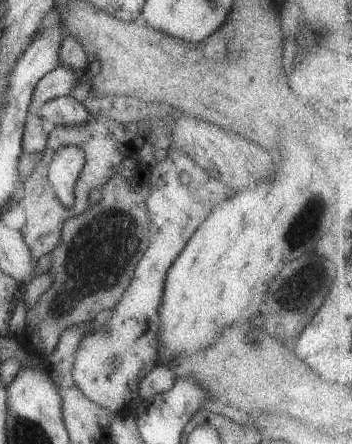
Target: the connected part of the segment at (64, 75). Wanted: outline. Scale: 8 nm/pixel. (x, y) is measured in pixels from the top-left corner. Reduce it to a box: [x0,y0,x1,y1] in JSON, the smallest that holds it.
[34,64,77,104]

